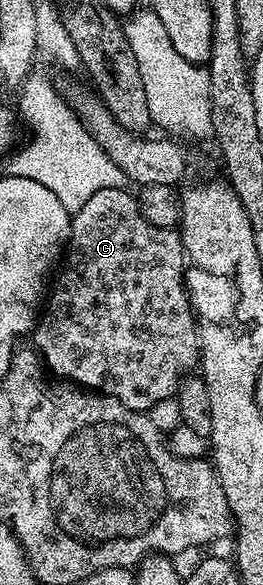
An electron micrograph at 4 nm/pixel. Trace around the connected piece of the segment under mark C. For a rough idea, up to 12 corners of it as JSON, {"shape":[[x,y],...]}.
{"shape":[[126,190],[71,214],[30,340],[147,411],[202,354],[184,242]]}

